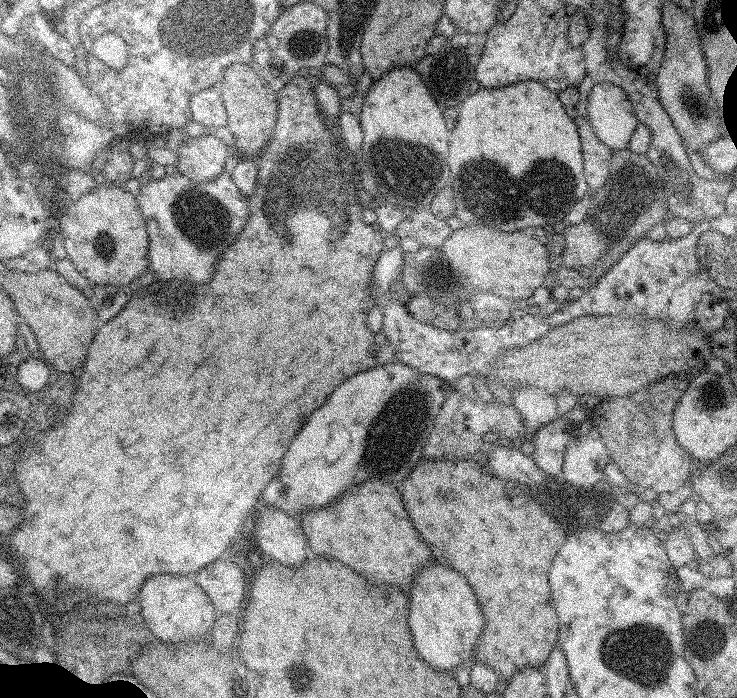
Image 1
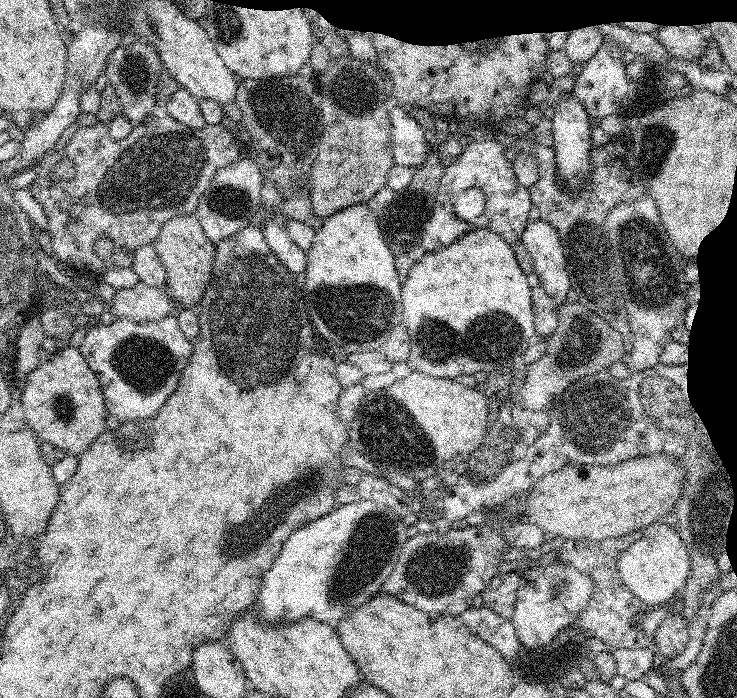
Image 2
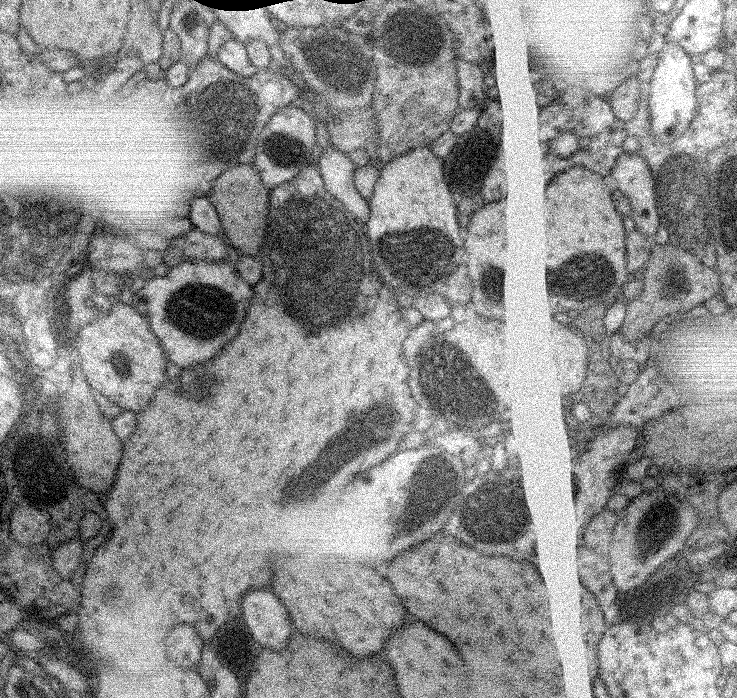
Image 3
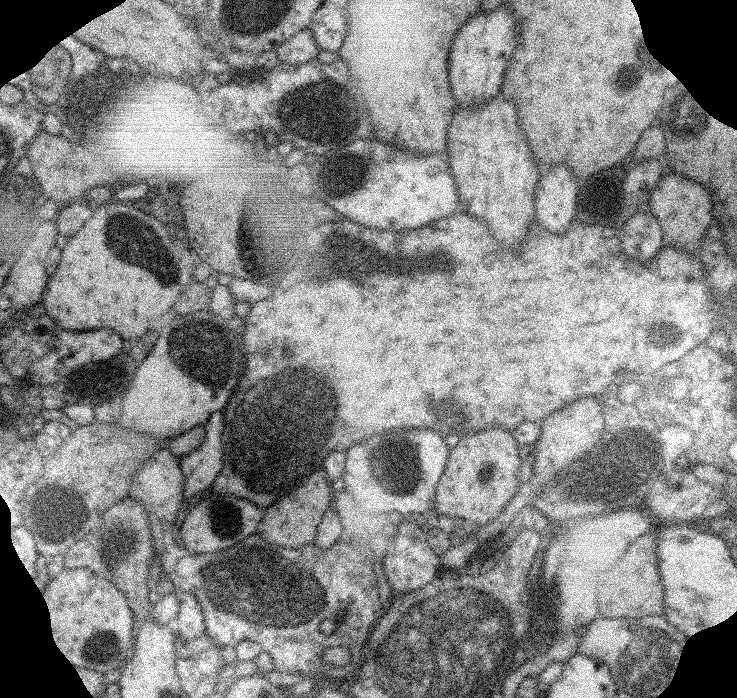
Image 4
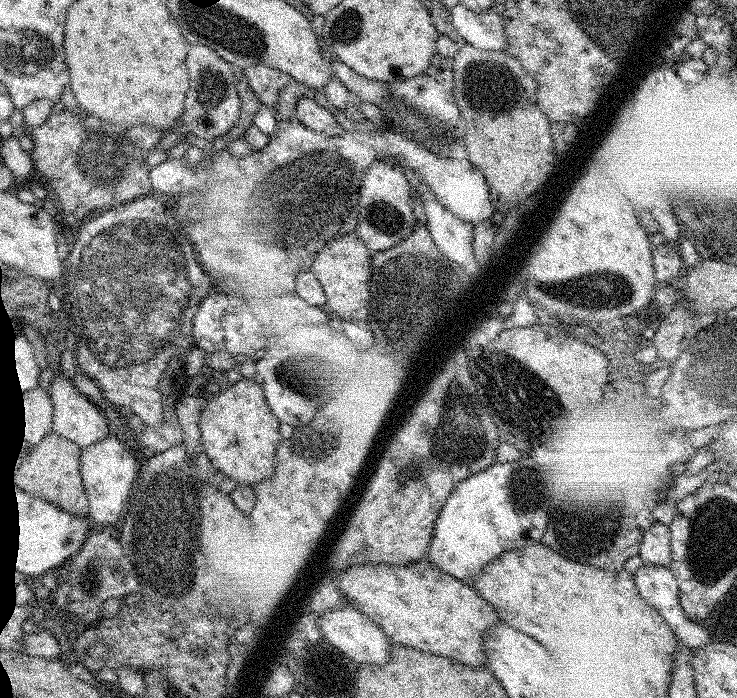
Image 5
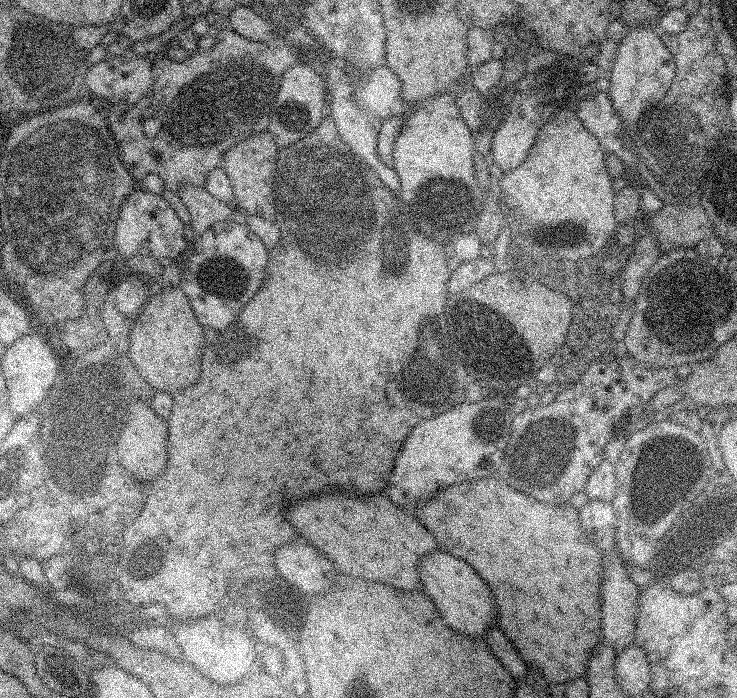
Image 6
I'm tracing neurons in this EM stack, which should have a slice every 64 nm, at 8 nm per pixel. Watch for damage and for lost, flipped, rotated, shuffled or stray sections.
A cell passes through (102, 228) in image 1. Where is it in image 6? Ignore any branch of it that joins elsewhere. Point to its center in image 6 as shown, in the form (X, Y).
(167, 340)

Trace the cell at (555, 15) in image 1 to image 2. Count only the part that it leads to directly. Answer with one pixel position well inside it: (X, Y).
(482, 167)

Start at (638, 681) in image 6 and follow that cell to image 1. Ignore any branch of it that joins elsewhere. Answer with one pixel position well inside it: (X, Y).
(523, 696)

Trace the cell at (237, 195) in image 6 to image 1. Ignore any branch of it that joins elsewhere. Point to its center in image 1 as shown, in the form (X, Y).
(249, 100)

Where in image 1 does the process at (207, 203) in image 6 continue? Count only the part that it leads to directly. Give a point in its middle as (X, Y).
(201, 161)

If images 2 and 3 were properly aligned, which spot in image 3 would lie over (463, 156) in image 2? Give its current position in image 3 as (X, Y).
(556, 96)

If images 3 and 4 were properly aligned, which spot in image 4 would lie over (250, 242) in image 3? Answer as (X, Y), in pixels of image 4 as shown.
(317, 480)

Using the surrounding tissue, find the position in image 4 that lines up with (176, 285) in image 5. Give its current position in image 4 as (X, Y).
(409, 622)

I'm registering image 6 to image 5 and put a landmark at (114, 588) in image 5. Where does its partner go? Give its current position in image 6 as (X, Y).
(25, 485)

